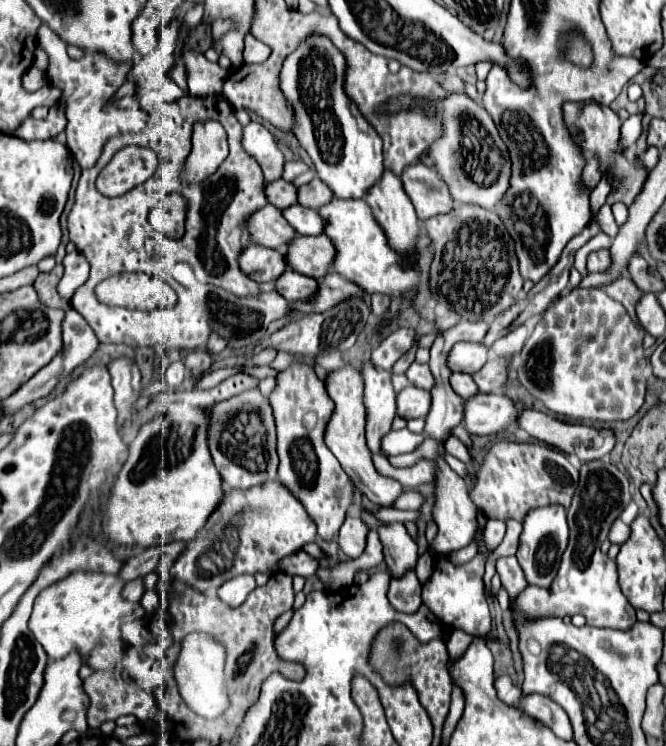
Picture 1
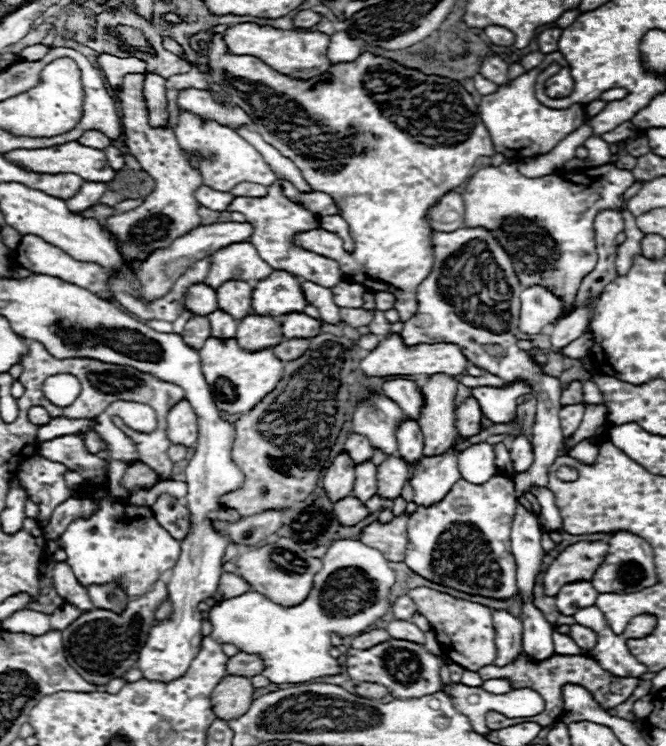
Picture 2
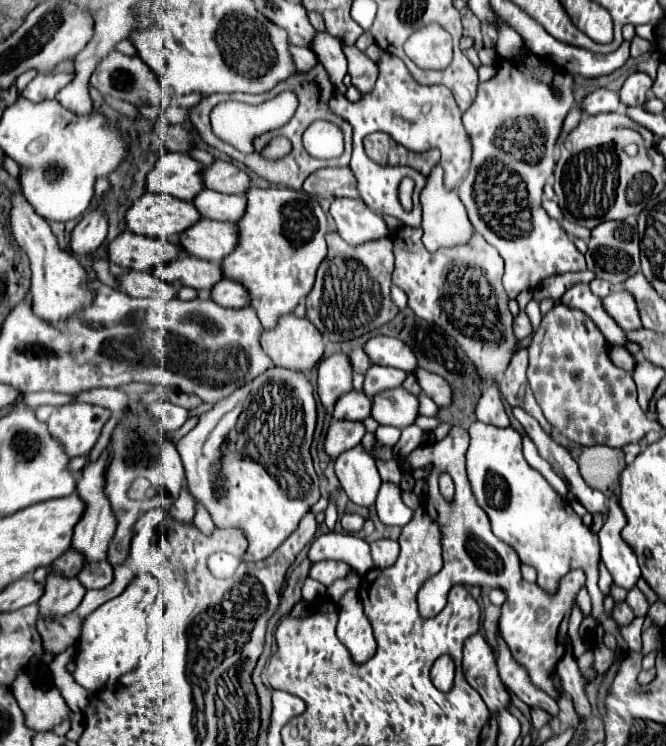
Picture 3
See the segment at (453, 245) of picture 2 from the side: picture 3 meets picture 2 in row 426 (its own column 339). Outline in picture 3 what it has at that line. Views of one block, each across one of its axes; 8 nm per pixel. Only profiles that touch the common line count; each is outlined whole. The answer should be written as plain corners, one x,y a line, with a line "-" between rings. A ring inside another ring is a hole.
328,532
318,536
308,550
308,560
312,564
322,562
322,560
340,560
358,570
360,574
366,574
370,568
374,568
372,556
370,556
370,546
354,536
354,534
336,534

